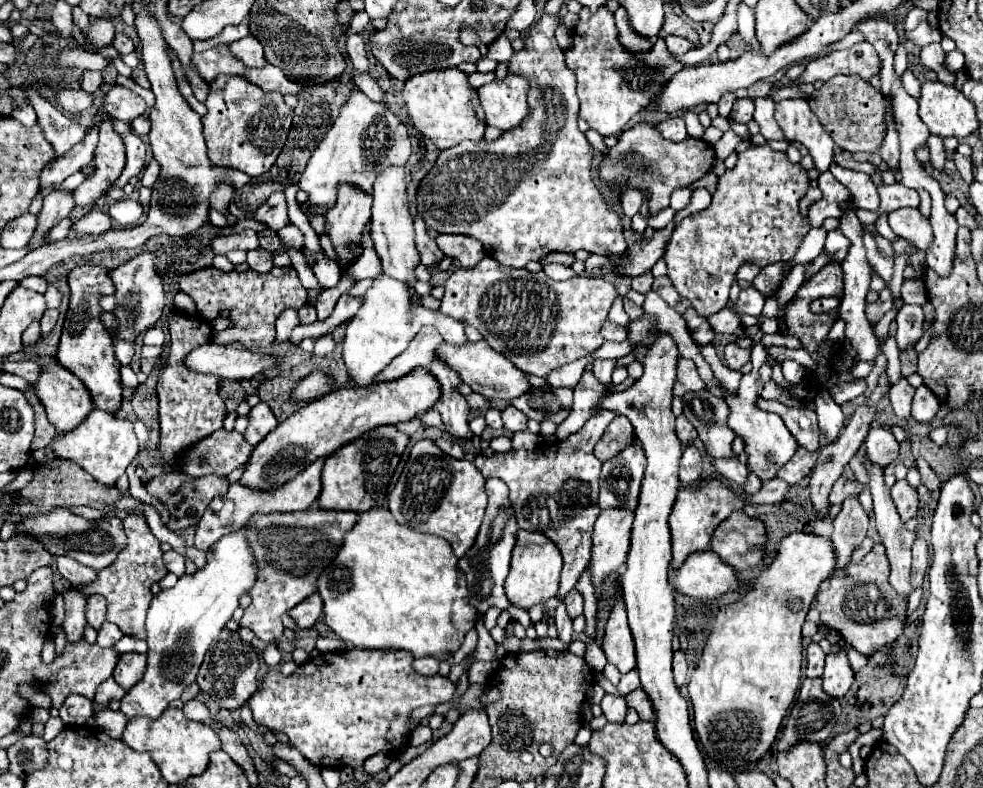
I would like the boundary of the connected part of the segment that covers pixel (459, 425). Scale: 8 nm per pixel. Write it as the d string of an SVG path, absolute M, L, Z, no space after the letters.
M441 360L431 362L431 374L437 376L441 384L441 400L437 402L437 410L443 418L443 432L455 436L455 438L473 438L473 432L469 430L469 404L463 394L457 392L457 386L461 384L461 378L453 368L447 364L441 364Z

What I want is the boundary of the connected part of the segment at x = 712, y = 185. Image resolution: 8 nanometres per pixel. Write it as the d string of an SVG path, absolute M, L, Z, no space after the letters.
M709 171L707 174L705 174L704 177L691 183L688 186L688 188L690 190L695 190L699 187L704 187L711 193L711 195L713 195L717 187L717 182L718 182L718 177L715 174L713 174L711 171Z

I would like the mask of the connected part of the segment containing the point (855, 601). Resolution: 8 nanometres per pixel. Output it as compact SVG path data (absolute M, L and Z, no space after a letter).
M875 544L871 552L853 566L847 566L843 572L835 572L829 576L819 590L817 610L821 614L821 622L835 628L847 642L853 644L855 650L873 654L881 646L893 642L907 620L905 600L897 596L889 582L889 562L885 556L883 544Z

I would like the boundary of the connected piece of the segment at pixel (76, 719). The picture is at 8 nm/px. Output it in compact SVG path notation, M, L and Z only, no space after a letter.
M69 694L69 698L65 698L63 706L59 708L59 718L67 726L83 726L83 724L87 724L91 714L93 714L93 702L89 698L85 698L85 696Z

